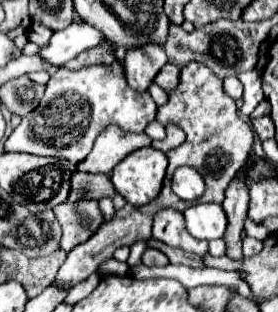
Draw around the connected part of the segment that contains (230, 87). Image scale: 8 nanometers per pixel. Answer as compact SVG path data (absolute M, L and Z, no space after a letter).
M227 77L223 79L225 92L233 99L239 99L241 93L243 93L243 85L237 77Z

